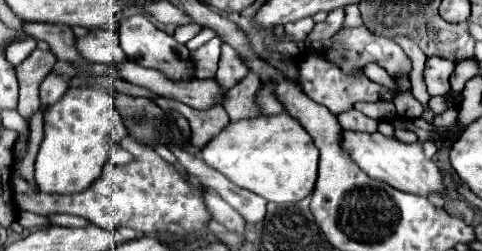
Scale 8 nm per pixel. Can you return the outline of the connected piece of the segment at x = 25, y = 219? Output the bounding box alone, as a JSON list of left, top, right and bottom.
[18,213,50,228]

